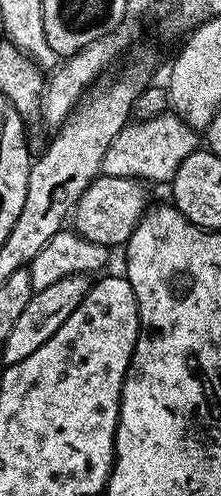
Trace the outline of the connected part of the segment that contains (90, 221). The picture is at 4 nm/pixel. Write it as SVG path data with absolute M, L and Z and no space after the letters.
M101 174L82 192L74 207L74 229L86 240L109 248L123 247L130 240L134 228L149 209L148 194L137 179Z

